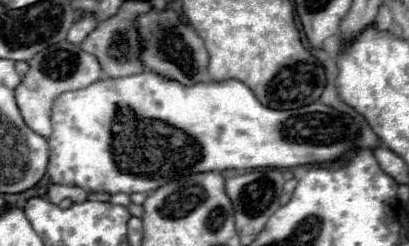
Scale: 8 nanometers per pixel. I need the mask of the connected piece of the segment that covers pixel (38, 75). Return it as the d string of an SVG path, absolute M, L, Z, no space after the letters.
M62 41L34 57L30 61L30 71L24 75L22 83L16 89L16 103L20 107L20 113L26 121L26 125L36 131L42 137L50 137L52 133L52 123L50 123L50 113L52 113L52 103L56 97L64 91L72 89L82 89L88 87L104 77L104 71L98 63L98 59L86 51L82 51L78 45Z

